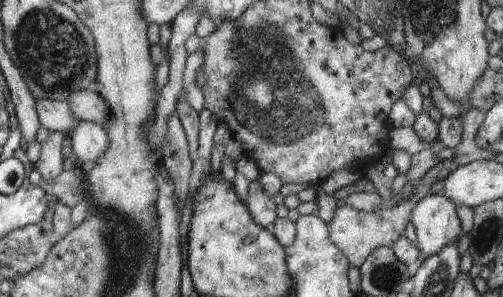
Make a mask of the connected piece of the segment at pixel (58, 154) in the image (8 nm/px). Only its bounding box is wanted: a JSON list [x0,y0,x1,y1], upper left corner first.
[34,132,65,184]

